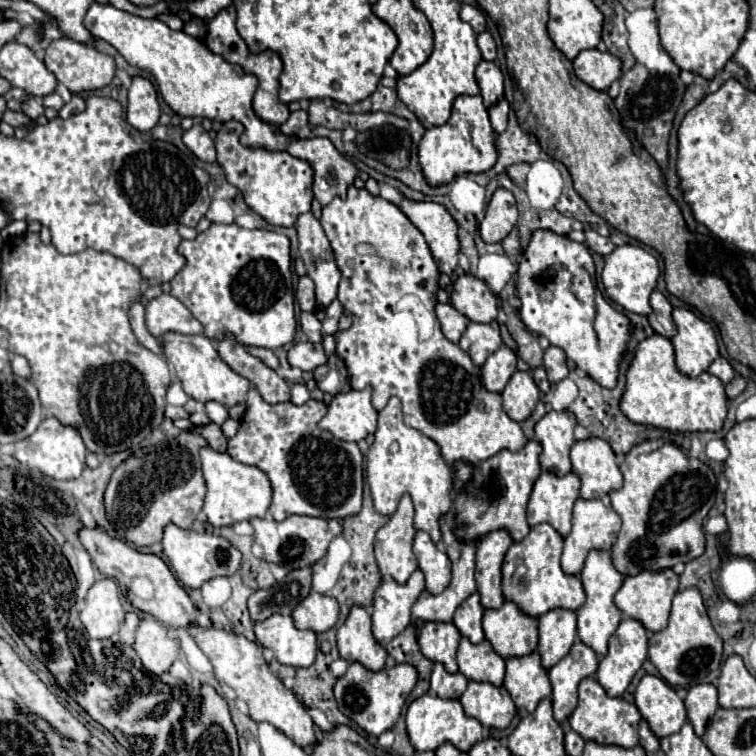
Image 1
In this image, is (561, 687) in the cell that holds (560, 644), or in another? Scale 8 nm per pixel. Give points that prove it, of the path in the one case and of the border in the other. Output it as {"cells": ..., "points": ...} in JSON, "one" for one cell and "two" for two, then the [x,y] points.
{"cells":"two","points":[[547,669],[550,669],[566,656],[578,639]]}

